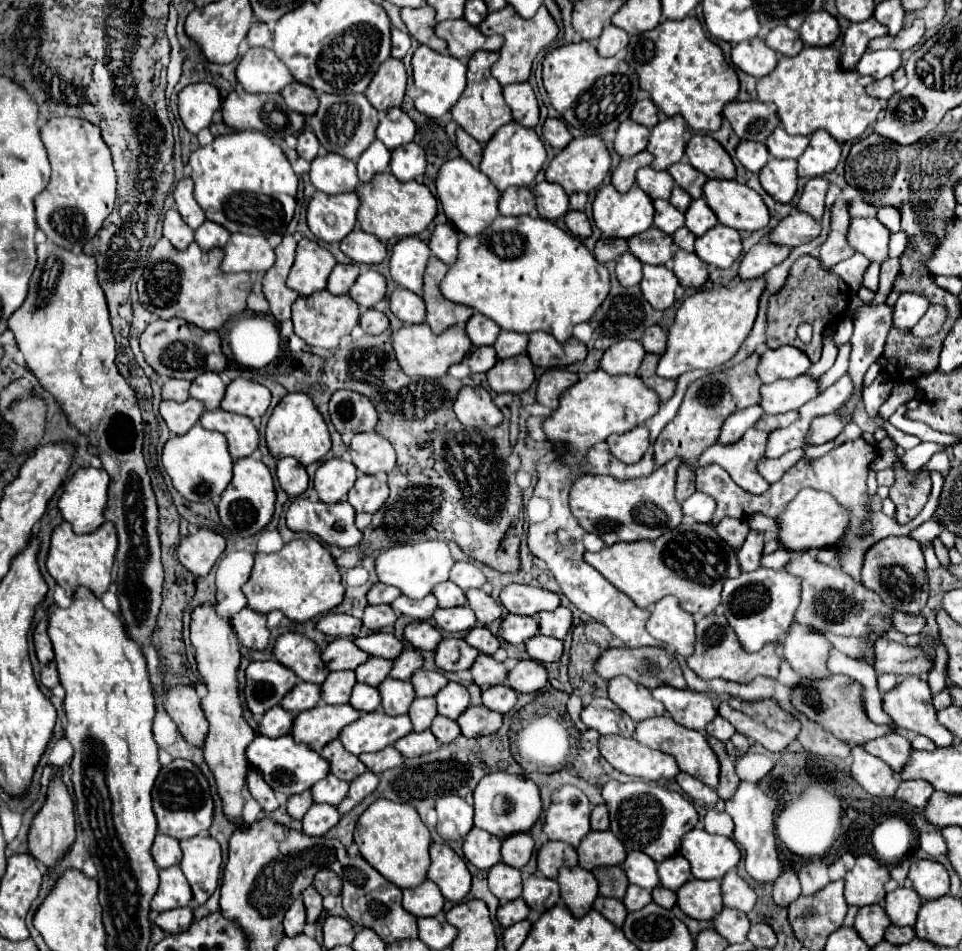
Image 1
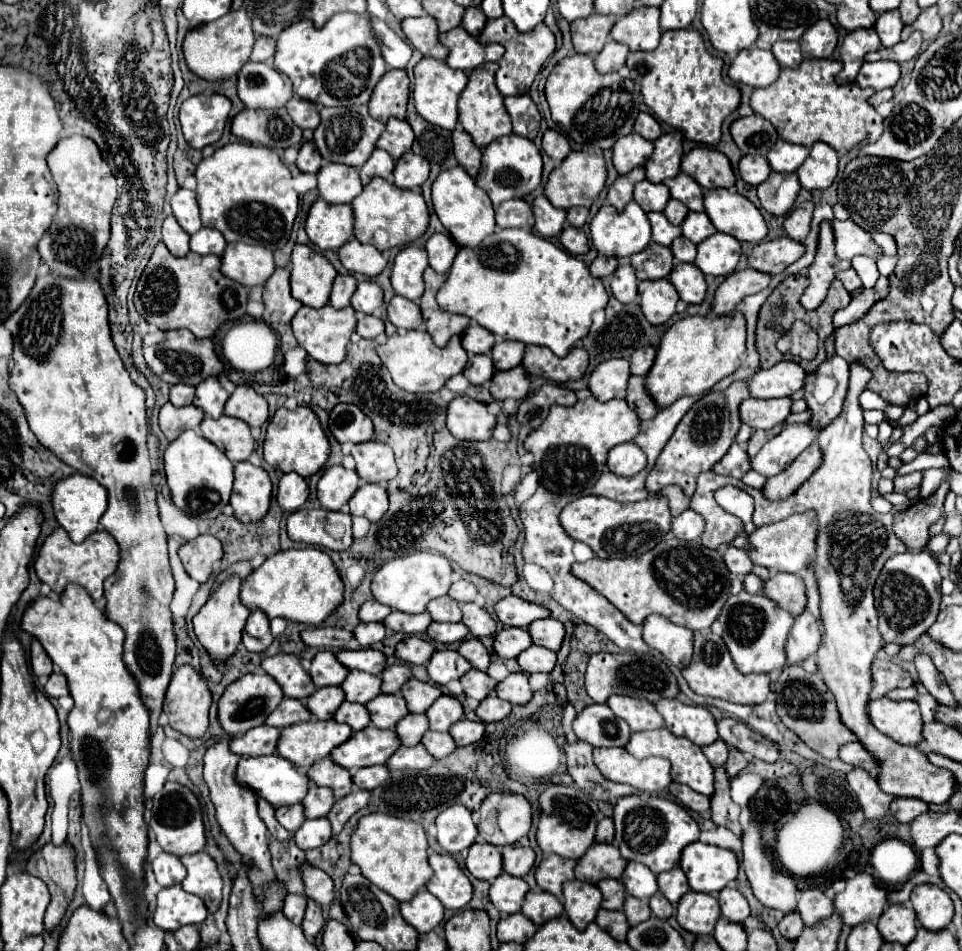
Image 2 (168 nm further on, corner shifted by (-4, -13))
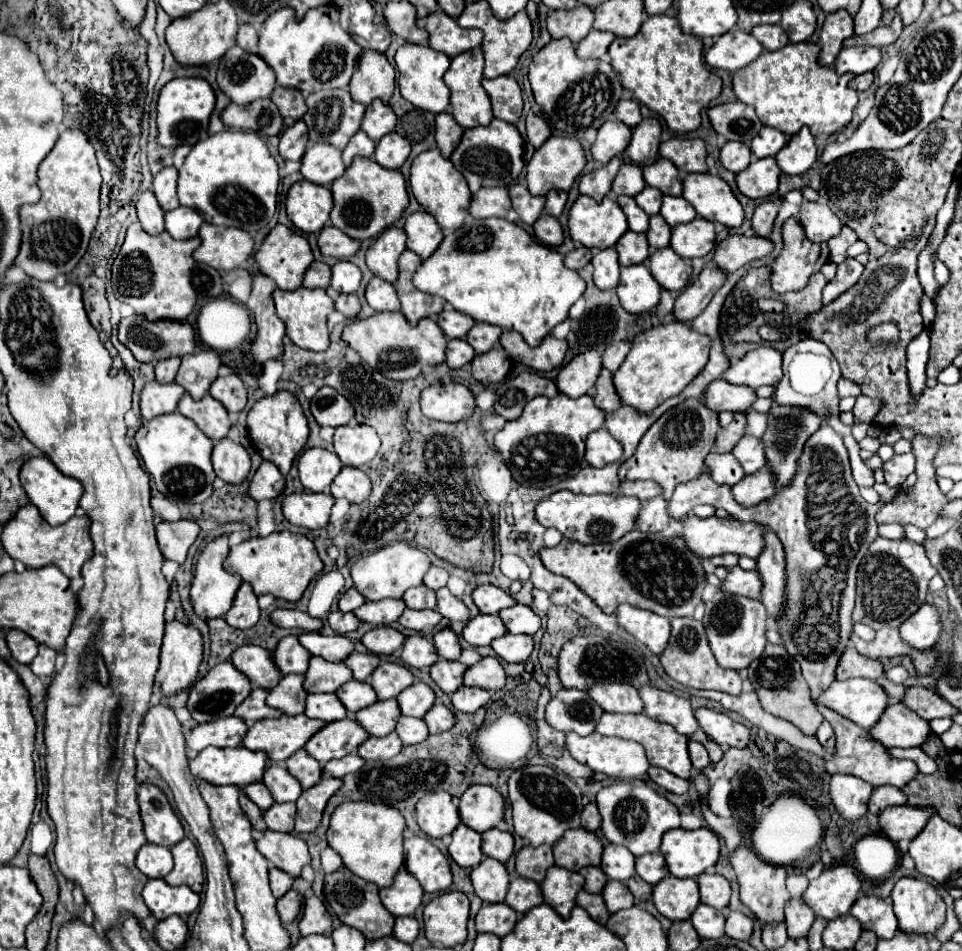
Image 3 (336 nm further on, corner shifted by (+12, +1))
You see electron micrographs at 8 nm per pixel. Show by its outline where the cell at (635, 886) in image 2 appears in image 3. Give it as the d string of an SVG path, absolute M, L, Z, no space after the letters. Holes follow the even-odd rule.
M606 845L604 855L602 855L602 871L608 875L608 879L614 881L628 881L636 871L634 871L634 861L632 853L624 849L624 845Z

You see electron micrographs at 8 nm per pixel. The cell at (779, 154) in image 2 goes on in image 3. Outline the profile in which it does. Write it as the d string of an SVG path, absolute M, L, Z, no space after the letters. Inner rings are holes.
M762 127L760 133L752 139L750 149L756 157L776 155L786 145L786 135L774 127Z

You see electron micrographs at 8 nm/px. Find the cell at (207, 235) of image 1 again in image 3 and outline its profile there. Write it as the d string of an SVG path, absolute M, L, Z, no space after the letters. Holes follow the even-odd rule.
M178 207L174 211L168 211L164 219L166 219L166 231L174 239L196 237L200 231L200 225L204 223L200 213L196 209L190 209L190 207Z

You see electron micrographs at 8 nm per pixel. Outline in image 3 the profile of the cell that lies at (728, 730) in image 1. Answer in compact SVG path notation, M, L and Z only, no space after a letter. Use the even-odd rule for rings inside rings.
M690 739L688 743L688 751L690 751L690 759L692 759L692 765L694 769L702 771L710 765L710 759L708 759L708 753L706 753L706 747L694 739Z

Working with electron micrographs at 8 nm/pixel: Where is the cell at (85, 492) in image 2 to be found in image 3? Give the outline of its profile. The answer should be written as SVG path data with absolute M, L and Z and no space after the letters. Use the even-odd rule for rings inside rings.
M32 457L30 461L26 461L22 471L20 471L20 481L22 481L22 487L24 487L30 503L38 507L40 515L50 525L66 523L74 515L74 511L78 509L78 501L80 501L82 491L84 491L80 481L70 479L64 473L60 473L56 469L56 465L52 465L52 461L48 457Z

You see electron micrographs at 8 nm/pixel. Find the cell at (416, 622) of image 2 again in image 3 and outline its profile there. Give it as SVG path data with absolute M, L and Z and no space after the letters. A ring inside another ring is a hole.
M384 599L384 601L366 601L362 607L354 611L360 621L372 623L372 625L390 625L398 621L402 611L406 609L402 599Z

